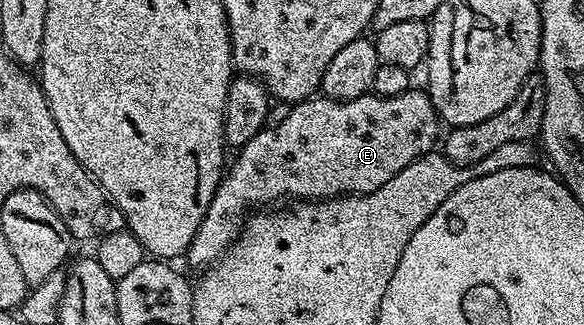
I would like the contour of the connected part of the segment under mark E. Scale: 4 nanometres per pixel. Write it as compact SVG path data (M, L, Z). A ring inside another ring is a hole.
M410 89L399 93L395 97L383 97L382 95L374 95L372 93L363 97L355 97L354 99L327 99L324 97L310 97L304 99L302 103L295 103L289 107L287 117L283 117L281 123L267 125L255 137L251 137L251 141L247 141L247 145L243 145L236 152L237 155L232 156L231 162L228 164L227 170L222 174L221 184L215 189L215 197L211 201L211 205L207 209L207 213L203 217L203 225L199 225L199 233L195 233L195 241L191 241L187 252L187 260L193 267L204 269L217 262L226 251L229 250L231 244L237 241L238 235L241 234L243 224L247 219L249 206L254 203L254 208L265 209L270 205L277 205L280 199L293 199L289 201L324 201L326 199L335 199L343 195L366 195L369 191L379 189L379 185L387 185L387 181L391 181L391 177L395 177L395 173L399 173L399 169L403 169L407 165L411 165L411 161L415 161L420 155L430 154L434 150L433 147L438 146L439 135L437 139L437 130L442 130L443 124L437 117L437 110L432 101L429 100L428 94L424 90L416 91Z

